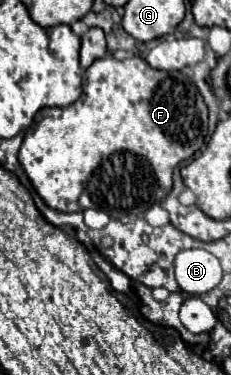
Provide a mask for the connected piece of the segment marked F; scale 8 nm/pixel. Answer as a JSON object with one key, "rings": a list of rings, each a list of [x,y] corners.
{"rings":[[[106,55],[102,59],[96,59],[84,73],[84,87],[82,87],[82,95],[76,103],[68,105],[68,107],[44,107],[34,115],[34,121],[30,125],[30,129],[24,135],[22,147],[20,147],[20,165],[24,167],[28,179],[32,181],[36,193],[46,201],[48,207],[54,207],[56,211],[84,211],[84,209],[100,209],[104,213],[108,213],[112,219],[136,219],[142,217],[146,213],[148,207],[152,207],[154,203],[160,203],[166,197],[166,191],[170,191],[172,187],[172,171],[174,167],[192,157],[206,141],[206,133],[208,133],[208,109],[204,99],[200,97],[196,85],[180,71],[158,71],[152,69],[146,59],[142,59],[140,55],[128,57],[128,59],[116,59],[114,55]]]}

